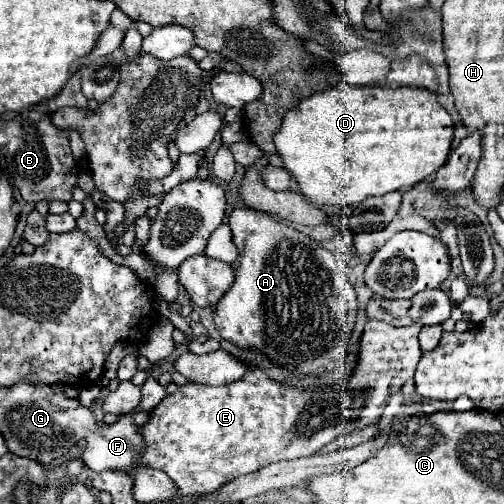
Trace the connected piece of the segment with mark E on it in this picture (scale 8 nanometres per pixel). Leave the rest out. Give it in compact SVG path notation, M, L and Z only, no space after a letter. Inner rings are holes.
M369 320L359 340L357 364L345 388L339 388L337 384L325 388L297 388L293 384L269 378L267 372L257 366L249 368L241 380L227 386L183 386L175 394L167 394L153 408L147 424L139 428L147 444L141 464L167 472L167 476L175 482L179 494L191 496L215 492L229 480L265 468L273 462L311 456L311 432L319 432L319 448L323 448L343 434L351 434L355 430L377 424L389 398L393 394L399 394L403 384L415 376L417 362L421 360L421 346L417 340L419 330L419 322L405 328L395 328L379 320Z

